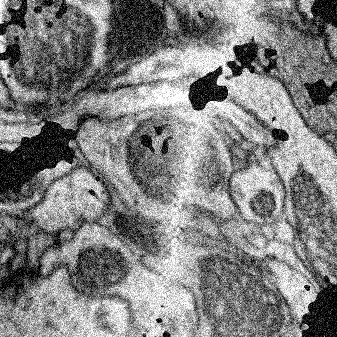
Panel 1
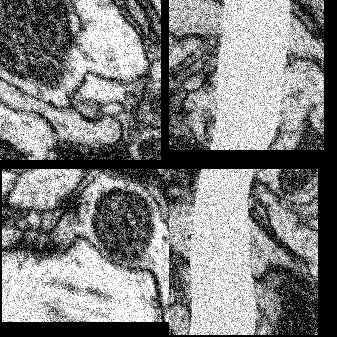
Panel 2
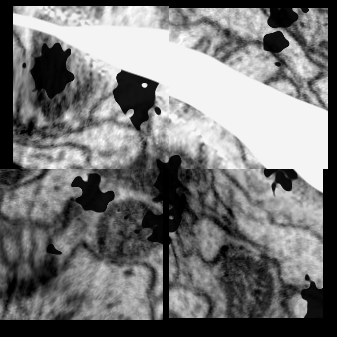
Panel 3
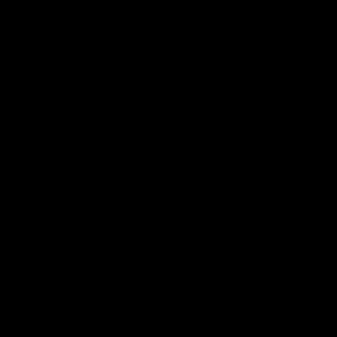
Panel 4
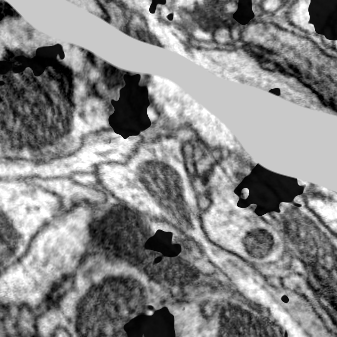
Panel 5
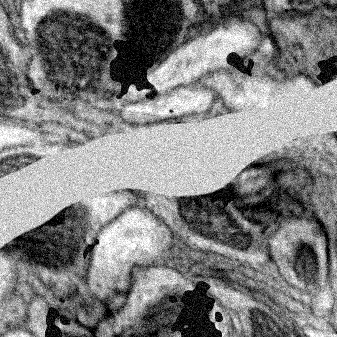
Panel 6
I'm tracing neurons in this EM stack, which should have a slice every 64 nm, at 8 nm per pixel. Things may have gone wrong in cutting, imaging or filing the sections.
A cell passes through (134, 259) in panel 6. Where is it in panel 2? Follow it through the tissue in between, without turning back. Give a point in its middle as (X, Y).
(45, 187)

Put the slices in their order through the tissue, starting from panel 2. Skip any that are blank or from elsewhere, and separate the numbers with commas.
2, 3, 5, 1, 6

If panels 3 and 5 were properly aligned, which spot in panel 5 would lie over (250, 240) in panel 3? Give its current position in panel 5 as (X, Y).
(252, 300)

